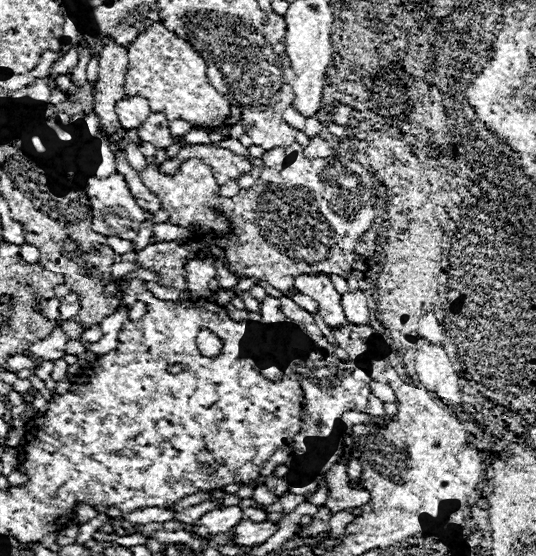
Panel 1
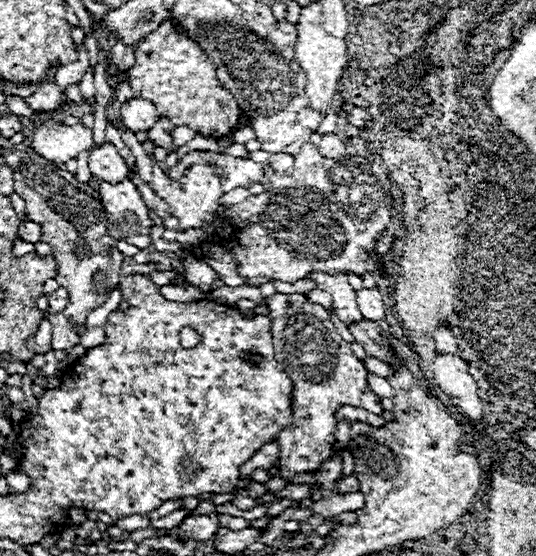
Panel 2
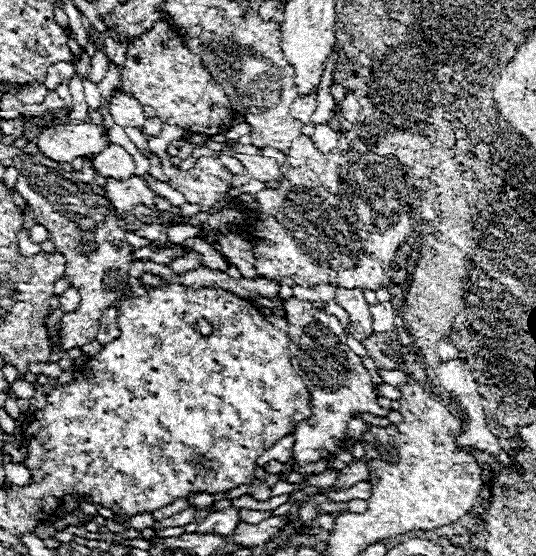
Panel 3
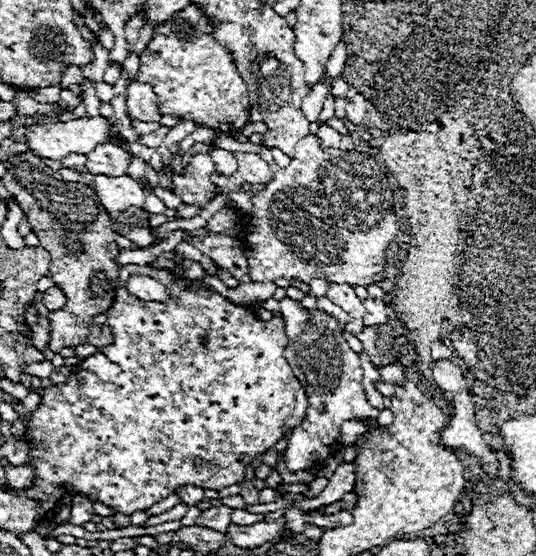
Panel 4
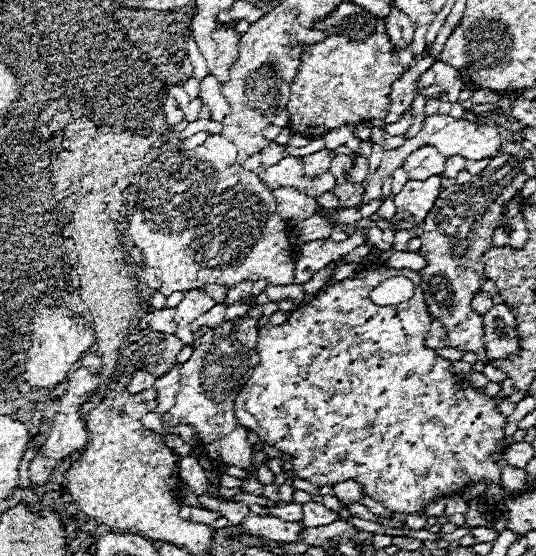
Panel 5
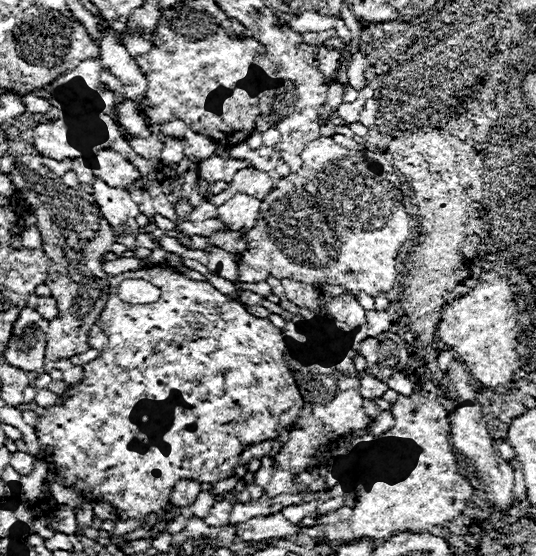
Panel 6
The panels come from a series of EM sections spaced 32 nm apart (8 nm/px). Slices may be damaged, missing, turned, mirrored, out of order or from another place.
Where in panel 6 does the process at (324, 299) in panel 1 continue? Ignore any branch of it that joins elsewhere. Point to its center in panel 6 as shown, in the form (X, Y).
(346, 308)

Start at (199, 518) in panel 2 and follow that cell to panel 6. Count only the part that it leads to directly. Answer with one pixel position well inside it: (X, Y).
(220, 515)

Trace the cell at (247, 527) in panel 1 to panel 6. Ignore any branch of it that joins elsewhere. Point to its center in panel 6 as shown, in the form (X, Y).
(270, 527)

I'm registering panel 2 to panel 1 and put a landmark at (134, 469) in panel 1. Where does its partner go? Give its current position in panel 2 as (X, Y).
(121, 473)

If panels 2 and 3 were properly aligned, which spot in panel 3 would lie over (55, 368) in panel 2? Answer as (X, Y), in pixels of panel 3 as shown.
(67, 365)

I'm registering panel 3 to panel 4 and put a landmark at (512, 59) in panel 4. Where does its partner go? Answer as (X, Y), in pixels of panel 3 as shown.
(501, 60)

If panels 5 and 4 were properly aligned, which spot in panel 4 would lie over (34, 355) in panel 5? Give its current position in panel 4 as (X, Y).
(497, 352)

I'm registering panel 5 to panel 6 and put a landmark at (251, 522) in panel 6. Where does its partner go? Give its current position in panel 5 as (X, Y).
(279, 522)

